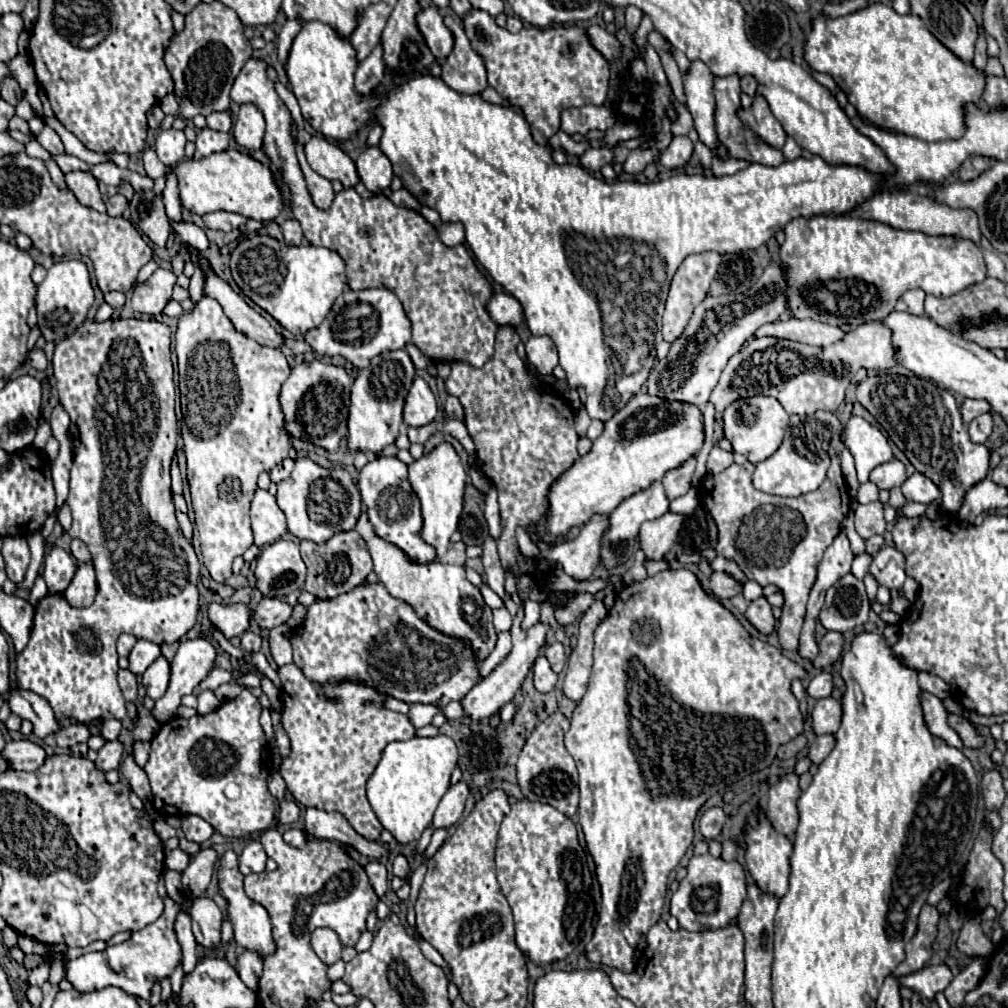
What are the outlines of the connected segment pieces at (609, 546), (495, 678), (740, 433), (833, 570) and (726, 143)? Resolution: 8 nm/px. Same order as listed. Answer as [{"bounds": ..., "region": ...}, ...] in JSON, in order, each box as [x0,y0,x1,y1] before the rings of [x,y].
[{"bounds":[601,482,669,570],"region":[[[653,482],[649,488],[625,498],[613,512],[611,512],[611,528],[605,532],[603,536],[603,550],[601,550],[601,562],[605,566],[605,570],[611,570],[613,566],[619,566],[623,562],[627,562],[633,554],[635,554],[635,546],[637,546],[637,532],[641,522],[645,520],[655,520],[659,516],[663,516],[669,510],[669,498],[665,496],[663,484],[661,482]]]},{"bounds":[461,622,549,720],"region":[[[537,622],[529,630],[521,630],[521,626],[513,624],[513,628],[511,628],[513,648],[511,648],[509,656],[487,678],[483,678],[473,690],[469,690],[469,694],[461,700],[463,708],[465,708],[465,716],[469,716],[471,720],[481,720],[481,718],[493,716],[495,712],[501,710],[501,706],[505,706],[515,696],[515,692],[521,688],[523,678],[531,670],[531,666],[533,666],[533,662],[535,662],[535,658],[537,658],[537,654],[541,650],[541,646],[543,646],[543,642],[545,642],[547,630],[549,630],[549,626],[541,624],[541,622]]]},{"bounds":[723,396,789,464],"region":[[[771,396],[739,398],[733,404],[729,404],[723,412],[725,438],[731,442],[733,452],[743,454],[751,464],[759,464],[761,460],[769,458],[779,448],[787,424],[789,424],[789,414]]]},{"bounds":[807,532,853,620],"region":[[[841,532],[833,544],[825,550],[823,560],[817,568],[817,580],[811,588],[809,594],[809,604],[807,604],[807,620],[817,620],[821,608],[823,608],[823,600],[825,600],[825,592],[839,580],[843,578],[849,570],[851,570],[851,560],[853,560],[853,552],[849,548],[849,540],[847,536]]]},{"bounds":[713,76,785,166],"region":[[[727,76],[727,78],[715,78],[713,82],[713,96],[715,96],[715,130],[717,130],[717,140],[719,146],[725,148],[727,158],[731,160],[745,160],[745,162],[759,162],[765,166],[777,166],[785,160],[783,152],[765,144],[747,124],[741,122],[737,116],[739,104],[739,76]]]}]

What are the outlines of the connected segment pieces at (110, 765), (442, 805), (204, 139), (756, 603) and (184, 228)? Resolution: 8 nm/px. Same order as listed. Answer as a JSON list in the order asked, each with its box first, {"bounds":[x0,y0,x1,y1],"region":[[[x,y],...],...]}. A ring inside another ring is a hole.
[{"bounds":[95,740,125,772],"region":[[[119,740],[105,742],[105,746],[99,750],[99,758],[95,760],[95,764],[97,764],[97,768],[101,768],[103,772],[113,770],[113,768],[119,766],[123,754],[125,754],[125,746],[123,746],[123,742],[119,742]]]},{"bounds":[433,782,469,828],"region":[[[459,782],[455,786],[451,786],[447,790],[447,794],[443,796],[443,800],[439,802],[437,810],[435,810],[435,818],[433,818],[433,828],[451,828],[457,824],[457,820],[463,814],[465,808],[465,800],[469,796],[469,790],[465,788],[465,782]]]},{"bounds":[195,128,229,160],"region":[[[203,128],[197,134],[197,148],[195,148],[195,160],[201,160],[205,156],[211,156],[215,152],[223,152],[229,148],[229,134],[225,132],[215,132],[211,128]]]},{"bounds":[745,598,777,634],"region":[[[757,598],[757,600],[753,600],[751,604],[749,604],[749,608],[747,608],[747,612],[745,612],[745,618],[761,632],[761,634],[771,634],[773,630],[775,630],[775,624],[777,624],[777,620],[775,620],[775,616],[773,616],[773,612],[771,612],[771,606],[769,606],[769,602],[765,600],[765,598]]]},{"bounds":[171,220,209,252],"region":[[[171,220],[171,226],[173,226],[175,234],[177,234],[181,240],[189,242],[189,244],[195,246],[197,250],[205,252],[205,250],[209,248],[209,240],[207,240],[205,232],[203,232],[201,228],[197,228],[195,224],[189,224],[189,222],[175,222],[175,220]]]}]

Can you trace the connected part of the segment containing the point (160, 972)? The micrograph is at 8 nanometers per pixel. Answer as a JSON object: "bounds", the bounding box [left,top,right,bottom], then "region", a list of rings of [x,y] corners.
{"bounds":[63,898,181,1000],"region":[[[167,898],[165,912],[153,924],[133,932],[129,940],[109,946],[103,952],[87,952],[75,960],[65,960],[63,962],[65,978],[73,984],[77,992],[95,992],[105,986],[117,986],[131,996],[139,996],[147,1000],[151,996],[153,982],[165,976],[171,976],[173,968],[181,960],[181,946],[173,932],[173,922],[177,912],[179,912],[179,906],[171,898]]]}

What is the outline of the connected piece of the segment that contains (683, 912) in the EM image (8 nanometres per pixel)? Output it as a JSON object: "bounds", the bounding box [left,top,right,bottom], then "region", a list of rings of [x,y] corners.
{"bounds":[671,854,745,932],"region":[[[711,854],[693,856],[687,866],[687,876],[679,882],[677,892],[671,896],[671,914],[679,920],[679,926],[689,932],[721,928],[735,922],[745,896],[745,870],[737,860],[727,862],[723,858],[713,858]]]}

